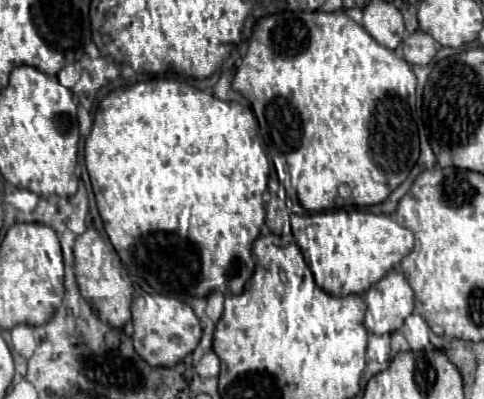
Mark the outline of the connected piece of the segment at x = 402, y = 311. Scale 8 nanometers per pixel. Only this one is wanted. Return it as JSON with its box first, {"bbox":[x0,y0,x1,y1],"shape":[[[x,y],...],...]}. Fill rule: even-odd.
{"bbox":[366,270,414,334],"shape":[[[392,270],[366,292],[366,306],[376,322],[374,334],[390,334],[412,314],[414,292],[404,274]]]}

